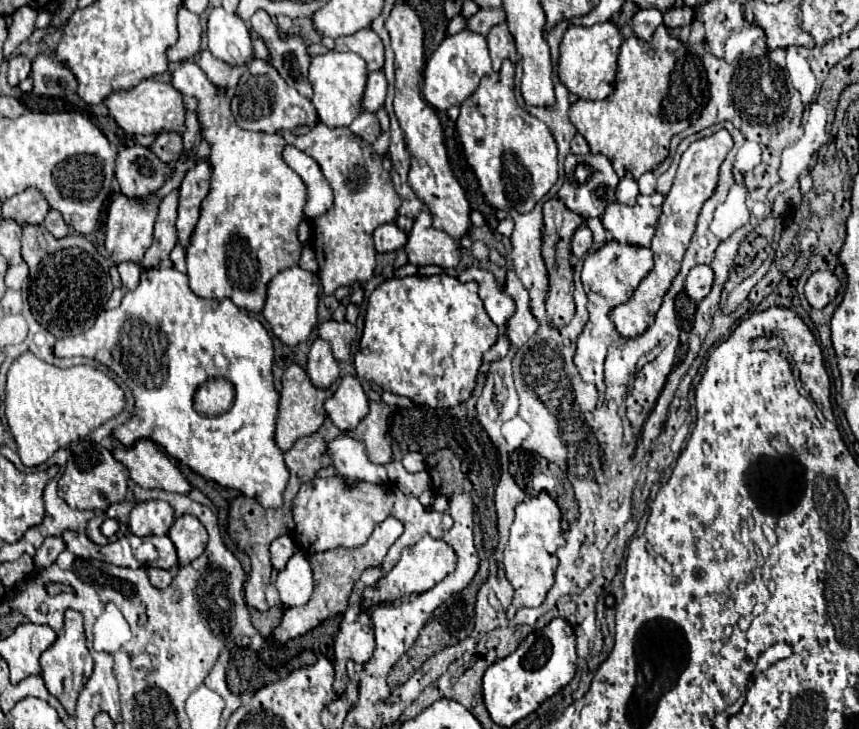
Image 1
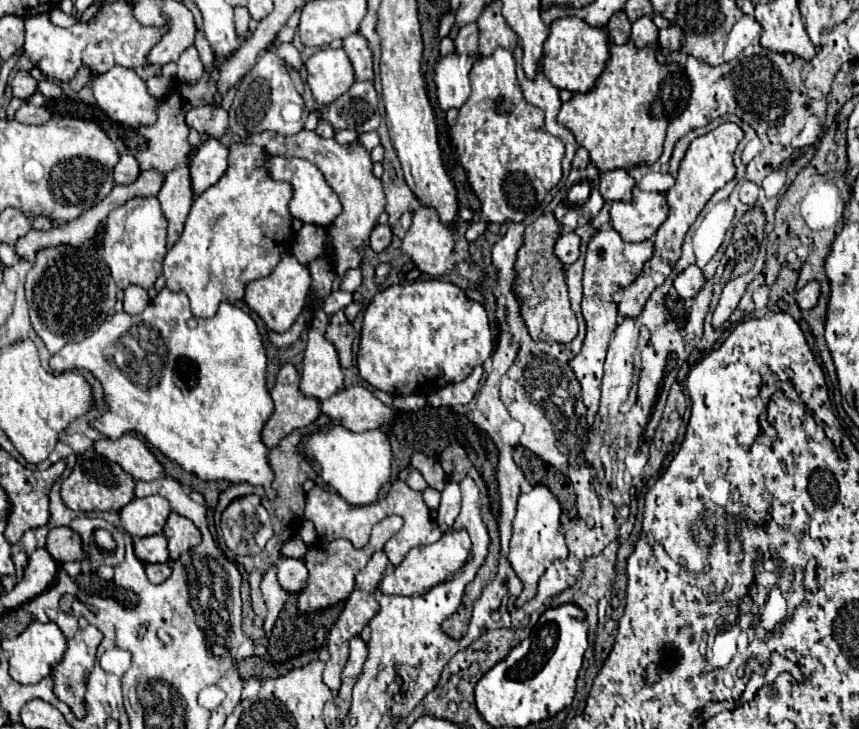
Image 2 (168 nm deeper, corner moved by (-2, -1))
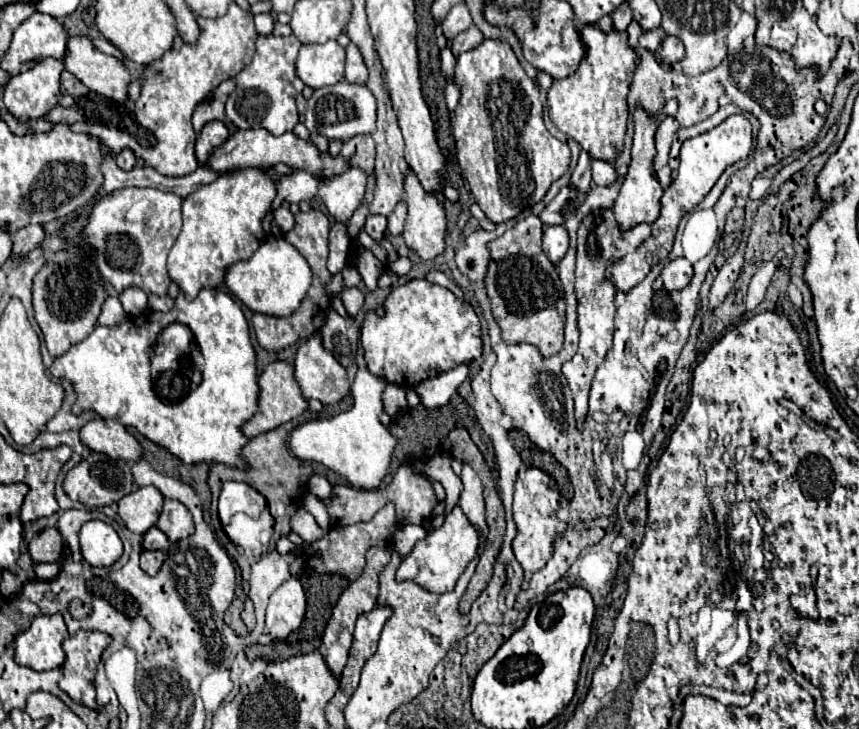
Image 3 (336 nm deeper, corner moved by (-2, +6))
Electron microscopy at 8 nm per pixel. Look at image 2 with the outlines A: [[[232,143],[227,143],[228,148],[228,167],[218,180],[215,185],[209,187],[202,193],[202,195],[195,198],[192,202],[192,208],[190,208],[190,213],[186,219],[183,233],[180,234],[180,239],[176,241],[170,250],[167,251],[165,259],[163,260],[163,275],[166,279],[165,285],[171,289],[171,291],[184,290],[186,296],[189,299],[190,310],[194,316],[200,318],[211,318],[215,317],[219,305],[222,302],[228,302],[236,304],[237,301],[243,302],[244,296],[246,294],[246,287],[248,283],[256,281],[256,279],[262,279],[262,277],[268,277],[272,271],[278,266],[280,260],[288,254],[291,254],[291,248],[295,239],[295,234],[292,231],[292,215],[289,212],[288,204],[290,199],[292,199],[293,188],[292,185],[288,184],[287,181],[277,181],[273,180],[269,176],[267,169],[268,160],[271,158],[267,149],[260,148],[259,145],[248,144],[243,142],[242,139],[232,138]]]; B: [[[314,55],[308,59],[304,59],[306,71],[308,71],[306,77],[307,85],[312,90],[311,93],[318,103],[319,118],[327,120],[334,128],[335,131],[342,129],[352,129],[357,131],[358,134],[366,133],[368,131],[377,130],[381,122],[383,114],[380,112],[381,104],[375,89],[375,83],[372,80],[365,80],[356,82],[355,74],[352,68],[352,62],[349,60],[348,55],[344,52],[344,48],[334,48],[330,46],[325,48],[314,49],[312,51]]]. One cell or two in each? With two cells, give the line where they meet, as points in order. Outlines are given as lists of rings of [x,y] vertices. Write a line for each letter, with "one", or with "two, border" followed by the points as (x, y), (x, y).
A: one
B: two, border (355, 81), (348, 90), (318, 111)

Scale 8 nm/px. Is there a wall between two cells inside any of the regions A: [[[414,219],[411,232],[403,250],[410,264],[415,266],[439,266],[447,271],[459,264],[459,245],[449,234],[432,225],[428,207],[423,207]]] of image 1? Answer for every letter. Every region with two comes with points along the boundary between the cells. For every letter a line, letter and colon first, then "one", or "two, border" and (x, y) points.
A: one

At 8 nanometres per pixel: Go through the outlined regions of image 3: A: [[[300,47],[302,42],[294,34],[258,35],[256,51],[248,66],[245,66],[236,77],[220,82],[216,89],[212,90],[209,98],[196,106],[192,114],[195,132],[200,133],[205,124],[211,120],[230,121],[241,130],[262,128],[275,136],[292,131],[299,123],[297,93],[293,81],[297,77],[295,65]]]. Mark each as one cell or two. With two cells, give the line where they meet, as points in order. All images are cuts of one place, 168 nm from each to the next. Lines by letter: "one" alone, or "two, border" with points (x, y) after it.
A: two, border (235, 77), (235, 87), (227, 97), (224, 107), (224, 113), (228, 120)

